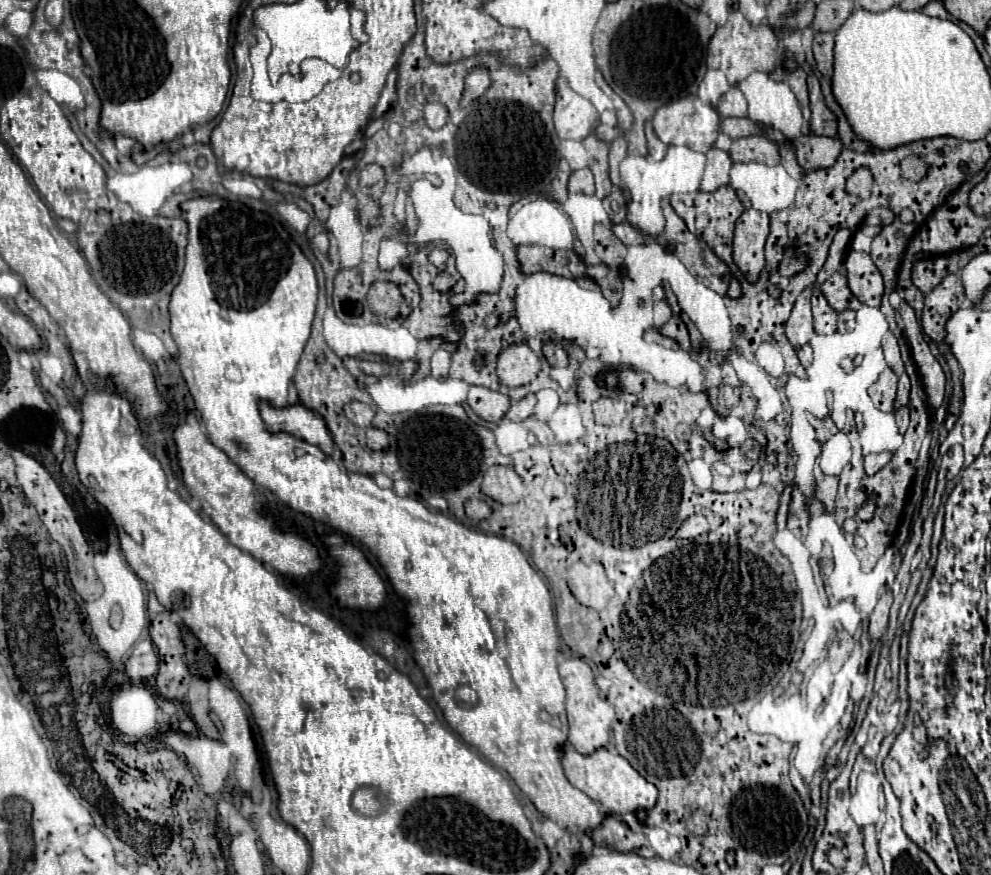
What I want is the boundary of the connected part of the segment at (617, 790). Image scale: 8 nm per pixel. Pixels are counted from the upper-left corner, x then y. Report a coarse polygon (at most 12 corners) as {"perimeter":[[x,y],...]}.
{"perimeter":[[566,749],[568,781],[608,814],[648,811],[658,789],[622,755]]}

